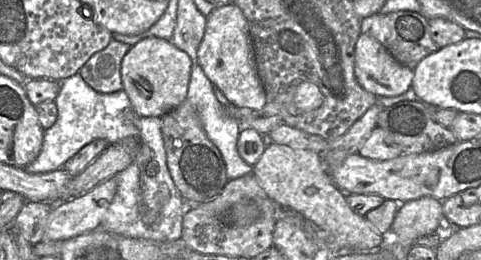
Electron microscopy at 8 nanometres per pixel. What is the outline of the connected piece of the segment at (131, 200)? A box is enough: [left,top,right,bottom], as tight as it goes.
[24,73,187,243]

